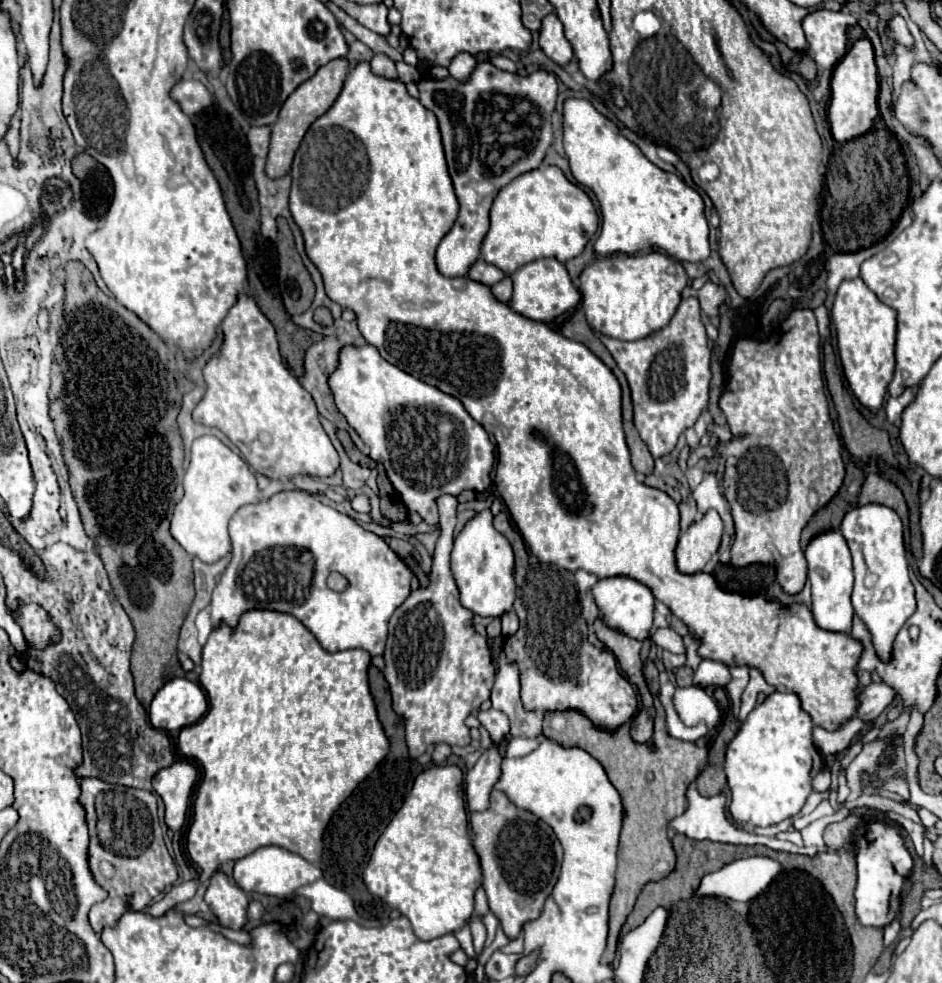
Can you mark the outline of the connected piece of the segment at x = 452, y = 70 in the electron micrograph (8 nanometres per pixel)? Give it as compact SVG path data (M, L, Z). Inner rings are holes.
M459 52L459 54L451 60L451 64L449 64L449 74L451 74L455 80L465 82L465 80L469 78L471 70L475 68L475 64L477 64L477 60L475 60L469 52Z

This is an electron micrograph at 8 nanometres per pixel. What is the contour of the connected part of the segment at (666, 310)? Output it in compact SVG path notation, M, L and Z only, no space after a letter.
M663 252L637 256L617 254L587 264L581 272L579 290L587 322L593 330L617 340L641 340L651 332L661 330L671 320L687 282L683 264Z

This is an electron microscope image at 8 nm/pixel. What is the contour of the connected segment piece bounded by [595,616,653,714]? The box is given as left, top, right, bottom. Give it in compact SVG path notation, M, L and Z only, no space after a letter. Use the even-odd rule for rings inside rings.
M601 616L595 620L595 634L615 654L615 658L617 658L621 670L625 672L627 680L637 688L639 698L641 698L641 706L649 714L653 714L653 710L651 710L653 708L653 698L651 698L649 688L645 684L645 678L643 678L643 662L639 658L641 642L625 636L623 632L617 632L611 626L607 626Z

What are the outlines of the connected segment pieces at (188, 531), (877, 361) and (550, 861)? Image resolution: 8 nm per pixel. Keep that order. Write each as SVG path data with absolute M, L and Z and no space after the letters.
M201 436L193 442L191 462L183 478L185 496L175 506L171 518L171 536L201 562L215 562L231 550L227 522L239 506L259 500L259 488L247 462L229 450L215 436Z
M857 276L851 280L843 280L837 298L831 310L831 318L837 330L837 346L841 364L845 370L845 378L859 398L863 406L877 412L883 406L887 386L893 378L895 370L895 326L897 326L897 312L883 304L867 284Z
M491 792L491 804L485 812L469 816L473 830L473 848L481 862L483 888L489 898L489 910L499 918L503 932L515 938L527 920L539 916L545 898L557 882L563 848L545 822L517 822L523 818L519 810L503 792Z

